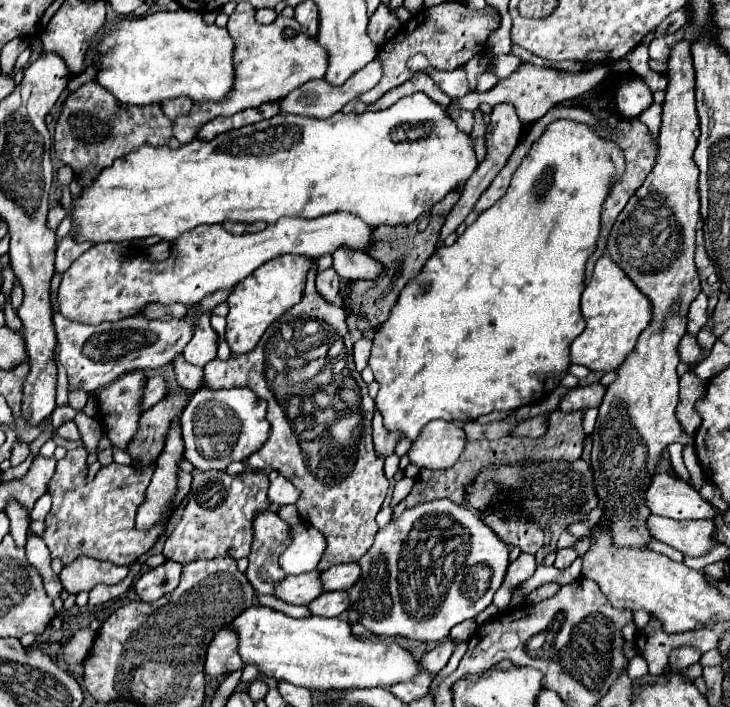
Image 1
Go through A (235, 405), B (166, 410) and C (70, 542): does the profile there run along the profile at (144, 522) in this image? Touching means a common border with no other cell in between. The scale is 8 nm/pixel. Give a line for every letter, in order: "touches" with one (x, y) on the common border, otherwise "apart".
A: touches (181, 437)
B: touches (165, 439)
C: touches (141, 504)

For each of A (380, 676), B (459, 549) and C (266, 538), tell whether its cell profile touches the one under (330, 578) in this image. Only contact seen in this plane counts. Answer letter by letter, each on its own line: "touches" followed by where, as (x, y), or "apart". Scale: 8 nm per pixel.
A: apart
B: touches (359, 576)
C: apart

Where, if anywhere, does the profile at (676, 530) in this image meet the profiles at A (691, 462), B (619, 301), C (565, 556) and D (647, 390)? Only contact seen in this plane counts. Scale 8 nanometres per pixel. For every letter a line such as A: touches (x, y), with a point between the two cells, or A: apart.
A: apart
B: apart
C: apart
D: touches (647, 526)

